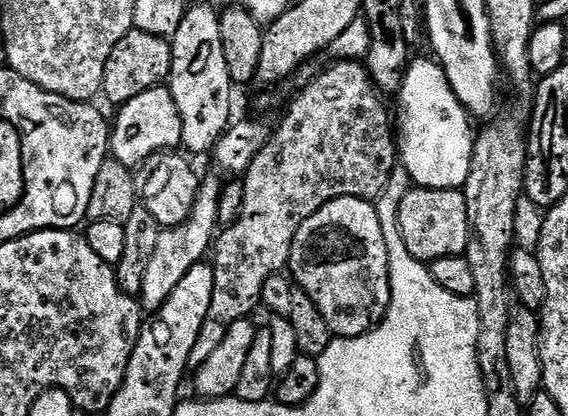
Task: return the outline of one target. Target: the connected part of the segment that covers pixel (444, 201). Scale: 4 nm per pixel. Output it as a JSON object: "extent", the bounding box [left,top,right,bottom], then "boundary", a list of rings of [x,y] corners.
{"extent":[399,186,471,262],"boundary":[[[413,186],[401,198],[399,207],[399,229],[405,238],[405,250],[413,258],[430,262],[437,258],[461,256],[471,242],[469,230],[469,206],[458,188],[421,188]]]}

